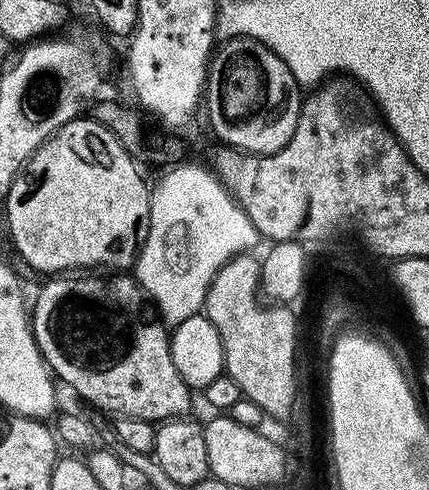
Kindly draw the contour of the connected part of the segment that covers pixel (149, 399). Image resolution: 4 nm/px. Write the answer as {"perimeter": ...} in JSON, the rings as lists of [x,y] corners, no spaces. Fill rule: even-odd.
{"perimeter":[[[91,271],[54,276],[40,291],[35,309],[33,305],[31,329],[50,372],[59,381],[63,380],[77,396],[110,415],[162,423],[172,417],[190,414],[192,390],[181,379],[177,367],[173,367],[168,326],[145,296],[142,286],[131,275],[97,276]]]}

